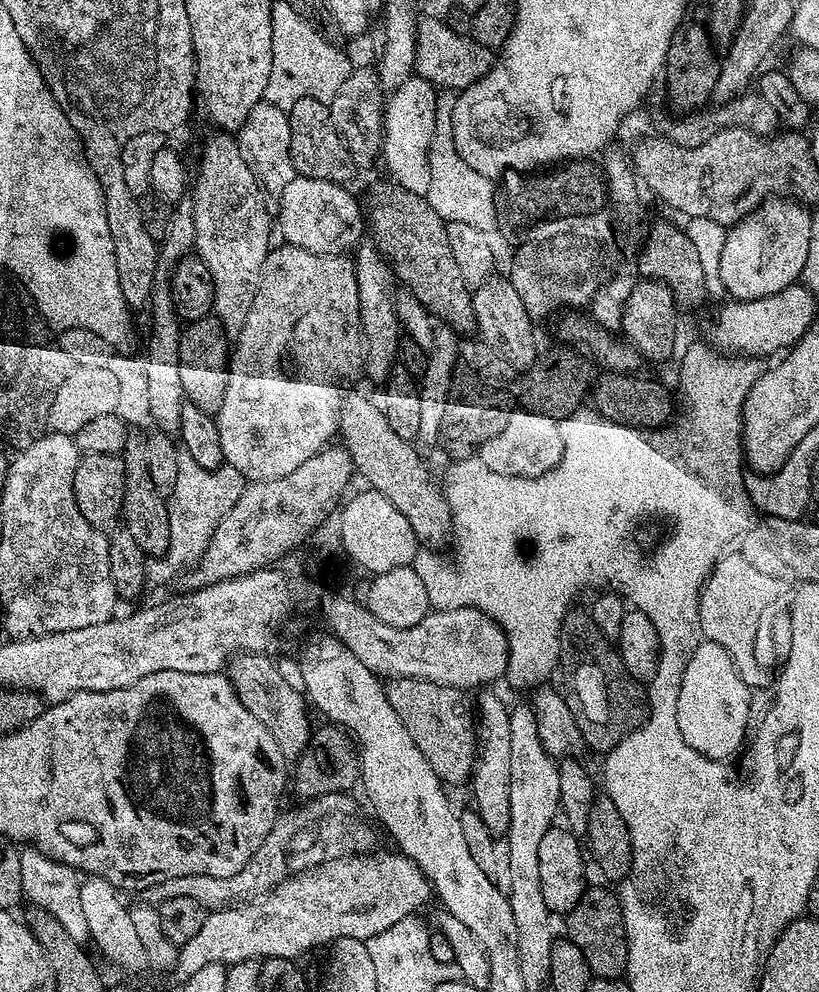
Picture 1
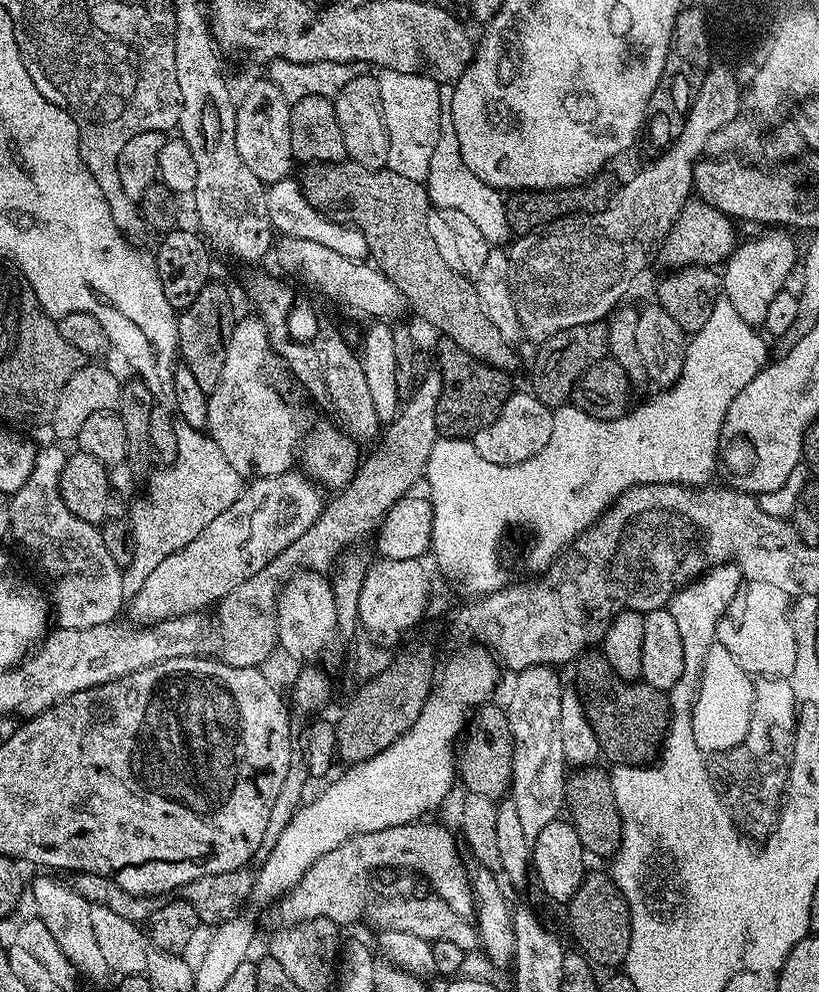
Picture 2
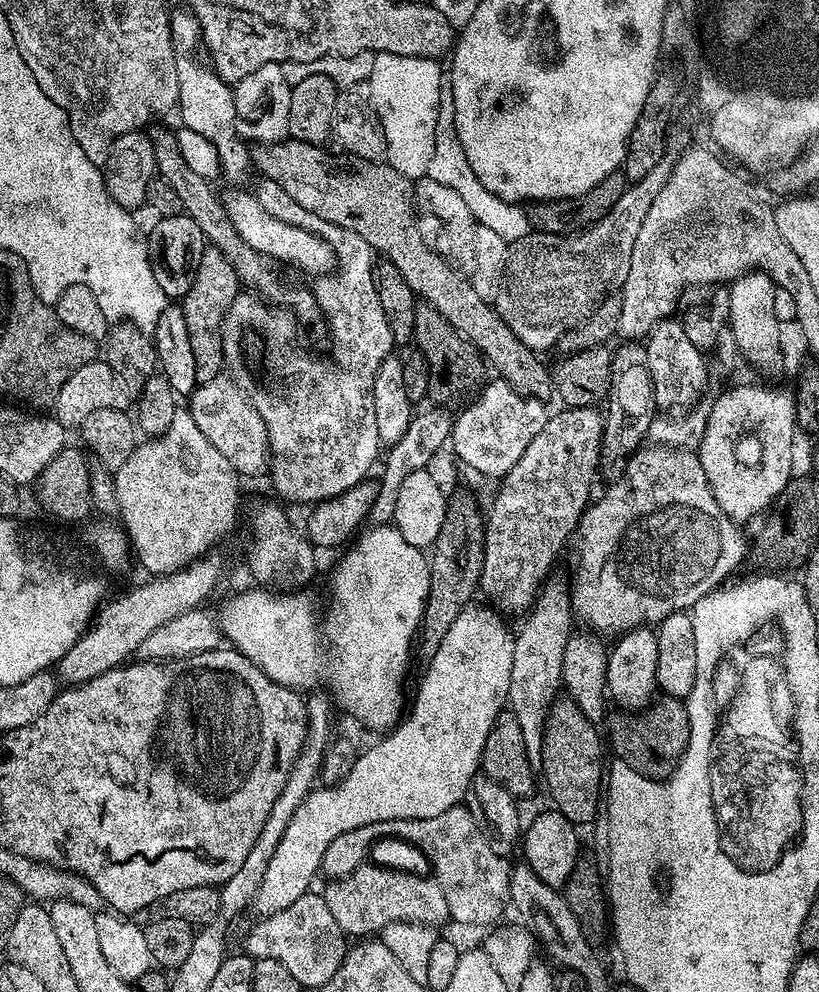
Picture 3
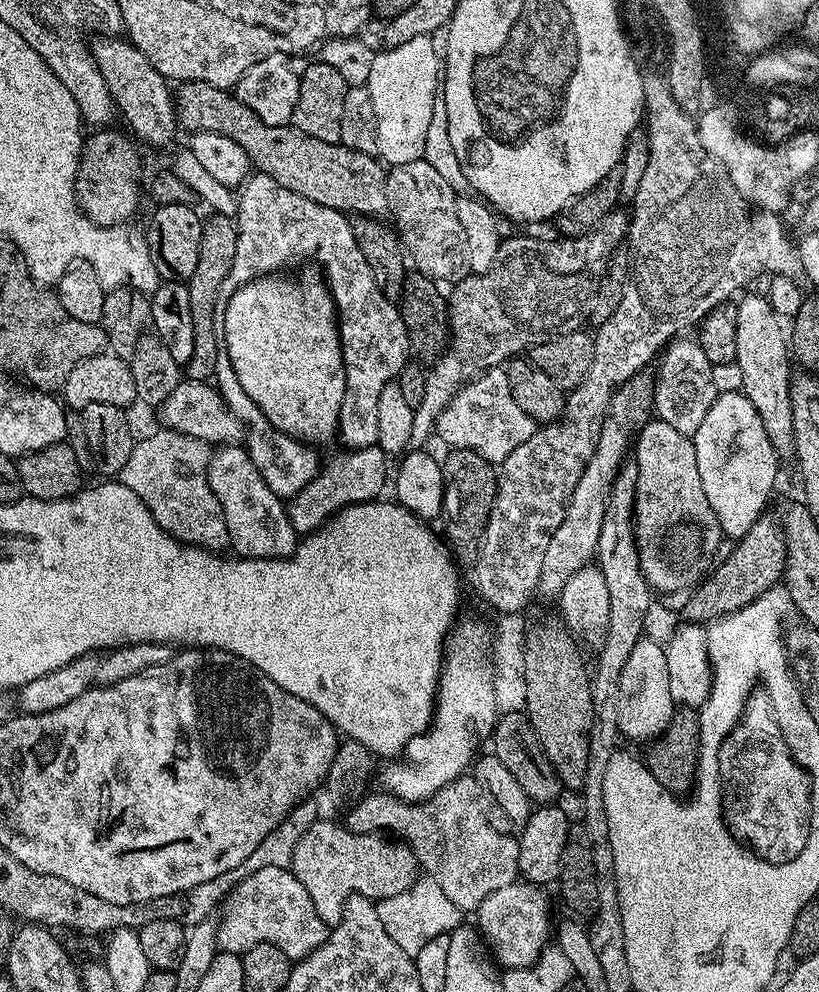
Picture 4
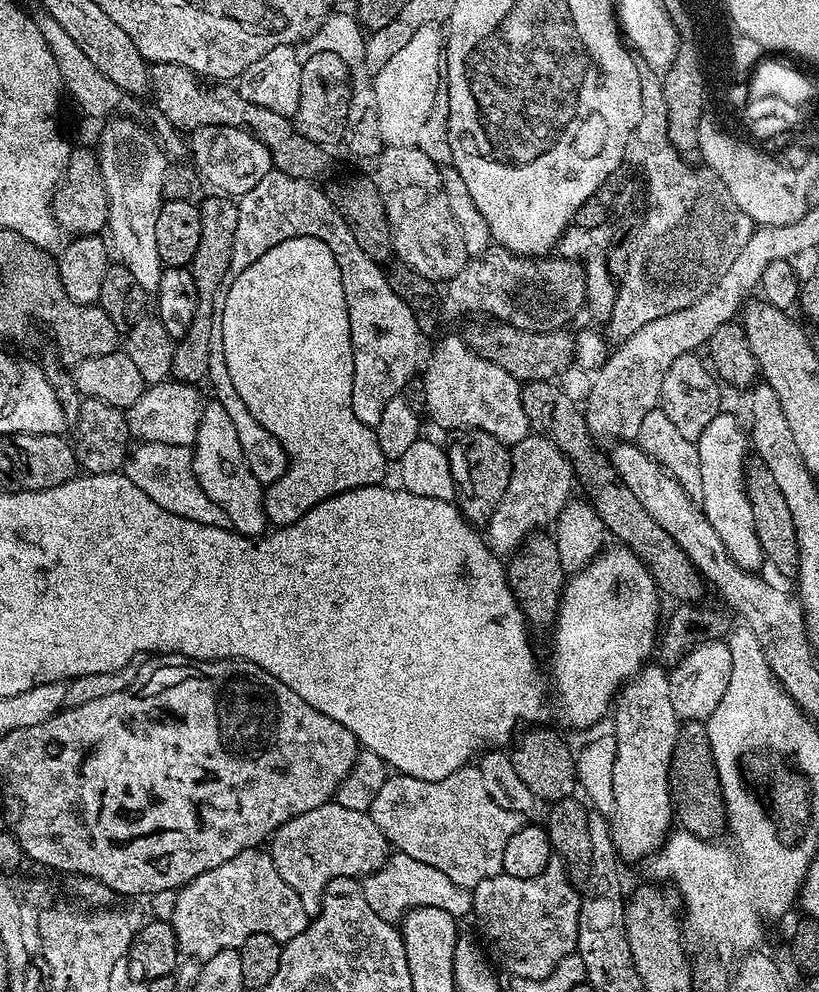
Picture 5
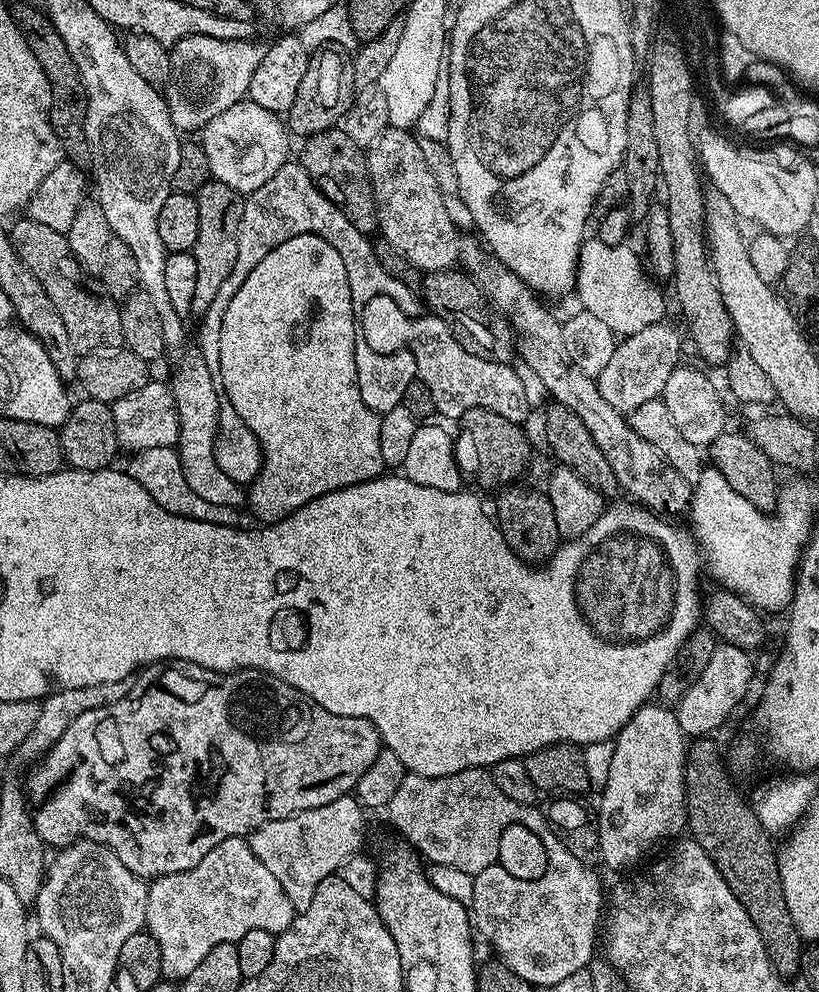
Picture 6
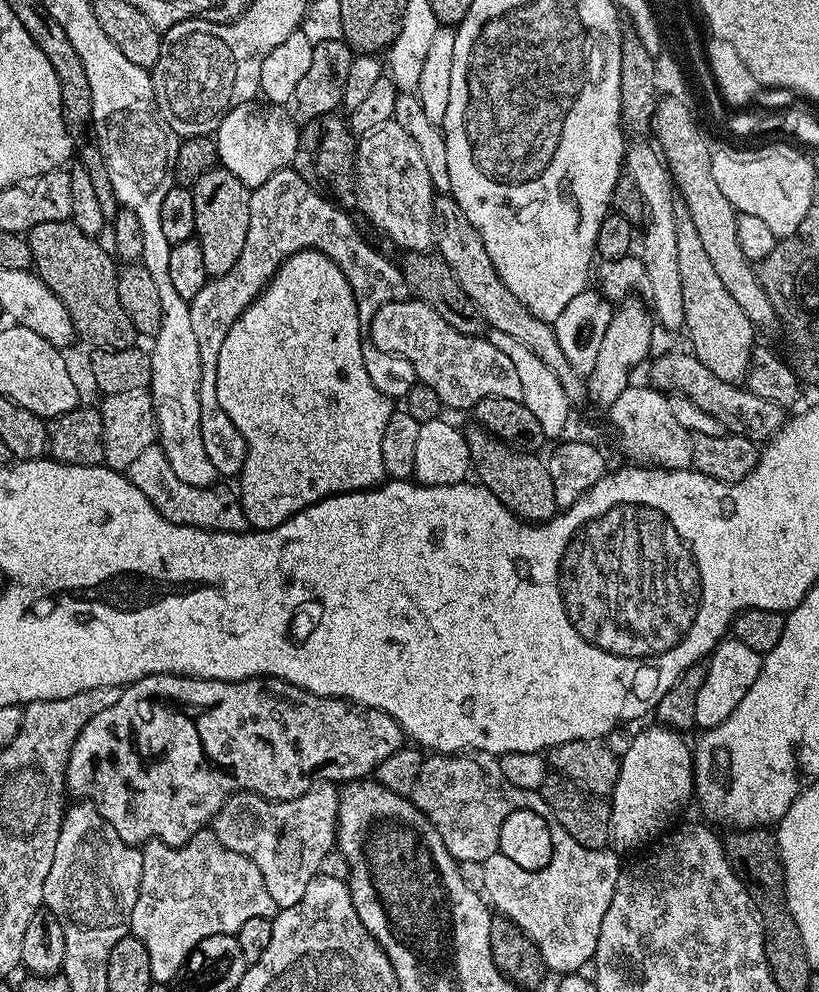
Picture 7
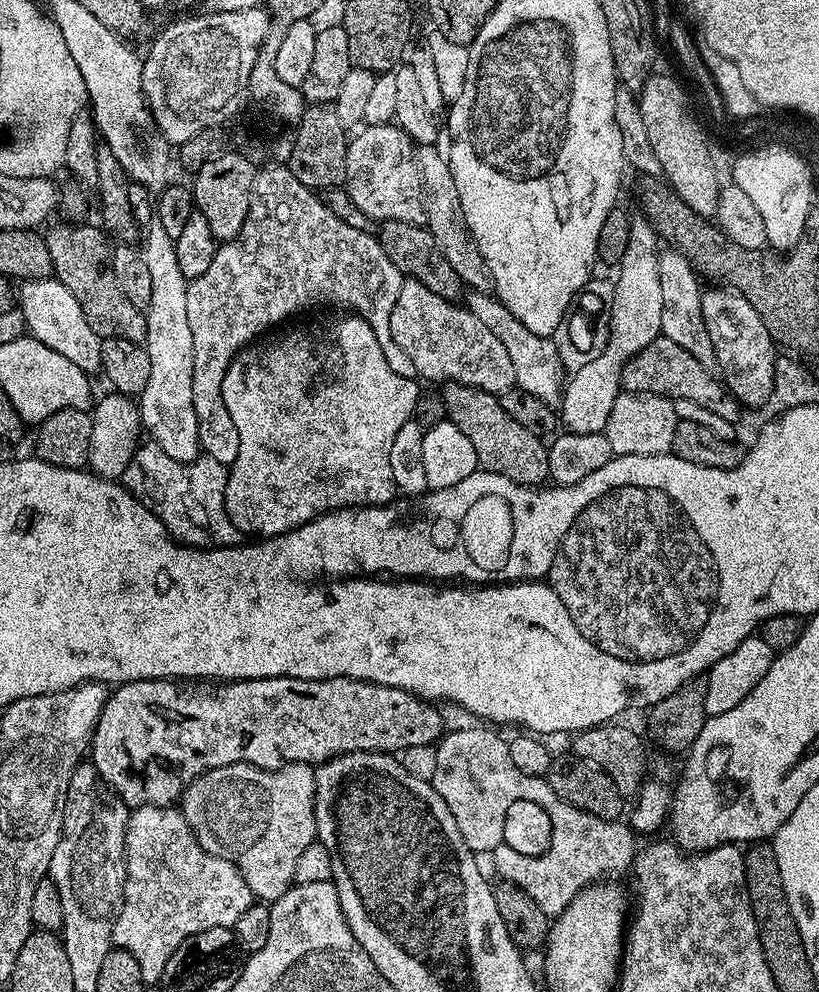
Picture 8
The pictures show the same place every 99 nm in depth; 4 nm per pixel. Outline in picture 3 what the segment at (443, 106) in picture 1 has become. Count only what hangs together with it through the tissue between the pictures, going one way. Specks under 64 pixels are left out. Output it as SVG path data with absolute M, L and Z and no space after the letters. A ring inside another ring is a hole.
M448 106L440 109L438 126L434 134L434 158L430 158L428 176L442 182L442 186L450 186L450 190L454 190L454 194L458 194L458 198L466 202L470 214L474 214L477 225L494 230L508 245L533 231L527 211L519 203L498 198L498 194L490 194L490 190L486 190L486 186L478 182L478 174L470 170L470 162L466 162L466 150L462 150L460 139L456 137L456 128L452 125L452 110Z

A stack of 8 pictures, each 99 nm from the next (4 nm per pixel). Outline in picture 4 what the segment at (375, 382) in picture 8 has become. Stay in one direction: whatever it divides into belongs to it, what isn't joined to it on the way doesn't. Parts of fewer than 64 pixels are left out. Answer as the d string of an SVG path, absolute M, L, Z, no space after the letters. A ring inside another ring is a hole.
M301 275L297 285L256 282L237 288L233 292L236 300L232 302L232 308L226 306L222 323L222 338L234 365L234 374L238 374L238 382L242 382L242 390L254 398L254 406L270 418L274 427L308 446L321 446L337 435L346 392L346 376L340 372L340 326L336 319L336 304L327 283L316 276ZM353 448L345 451L345 456L336 456L321 467L319 476L315 476L297 496L287 501L288 517L298 534L316 532L327 520L332 519L351 504L361 504L367 500L375 500L381 495L384 483L389 483L389 457L379 448Z

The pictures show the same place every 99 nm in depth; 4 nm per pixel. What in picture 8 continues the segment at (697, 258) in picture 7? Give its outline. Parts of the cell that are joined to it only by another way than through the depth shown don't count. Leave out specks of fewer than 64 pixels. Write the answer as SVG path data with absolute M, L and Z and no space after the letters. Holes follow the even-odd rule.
M728 286L708 287L701 291L700 301L702 318L710 334L715 367L728 391L745 409L760 408L767 400L773 399L778 345L772 339L770 330L766 330L766 322L762 322L758 310L754 310L754 306L750 306L740 292Z

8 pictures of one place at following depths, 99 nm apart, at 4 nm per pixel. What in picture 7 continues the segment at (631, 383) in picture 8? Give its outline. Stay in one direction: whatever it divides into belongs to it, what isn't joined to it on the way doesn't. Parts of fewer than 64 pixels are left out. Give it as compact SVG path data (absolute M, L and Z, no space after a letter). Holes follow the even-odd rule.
M691 351L664 352L656 361L653 359L651 387L665 394L682 394L696 406L706 410L718 422L722 422L725 433L734 436L745 436L757 442L767 442L775 436L786 419L785 409L774 402L766 402L766 398L758 398L758 394L749 392L740 384L722 382L718 374L714 374Z

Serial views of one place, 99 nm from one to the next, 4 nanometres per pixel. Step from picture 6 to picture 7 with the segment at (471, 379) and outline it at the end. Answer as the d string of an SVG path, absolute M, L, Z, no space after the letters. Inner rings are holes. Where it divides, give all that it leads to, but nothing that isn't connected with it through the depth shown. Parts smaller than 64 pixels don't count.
M401 298L382 305L370 321L370 328L372 328L372 340L381 348L381 353L398 356L410 362L410 366L414 366L416 371L417 381L430 386L431 390L438 394L445 409L472 410L484 398L508 398L519 401L523 398L518 373L502 350L492 346L483 335L467 336L465 333L460 333L454 326L450 326L437 310L420 299Z

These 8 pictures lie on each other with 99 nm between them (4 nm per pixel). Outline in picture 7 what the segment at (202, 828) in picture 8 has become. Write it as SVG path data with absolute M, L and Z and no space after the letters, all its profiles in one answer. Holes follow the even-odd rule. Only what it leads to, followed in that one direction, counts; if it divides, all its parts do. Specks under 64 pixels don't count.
M327 782L293 800L267 800L240 790L225 799L210 828L222 846L250 858L262 870L266 890L270 890L277 909L289 908L306 894L306 886L320 871L322 858L336 848L339 801L337 785Z

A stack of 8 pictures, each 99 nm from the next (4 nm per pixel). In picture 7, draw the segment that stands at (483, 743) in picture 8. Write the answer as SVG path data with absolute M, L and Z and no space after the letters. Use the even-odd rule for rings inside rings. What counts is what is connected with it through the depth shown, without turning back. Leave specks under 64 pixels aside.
M488 752L429 755L414 782L410 799L434 825L438 834L442 834L442 842L446 842L446 850L450 850L452 857L466 863L484 862L491 855L499 853L502 822L506 822L514 810L534 810L534 814L542 814L542 818L549 821L556 860L560 860L560 868L568 868L568 876L572 876L568 940L540 940L537 948L544 960L544 967L549 973L579 973L583 964L595 957L598 930L602 930L602 918L606 918L610 898L614 898L614 886L622 871L622 863L615 856L615 851L588 848L572 839L556 819L556 811L545 802L539 791L522 790L506 782L499 759Z

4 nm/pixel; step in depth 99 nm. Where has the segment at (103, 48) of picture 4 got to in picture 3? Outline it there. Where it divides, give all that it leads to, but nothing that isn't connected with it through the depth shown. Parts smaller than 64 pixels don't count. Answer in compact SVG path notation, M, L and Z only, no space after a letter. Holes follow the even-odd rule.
M156 128L151 129L150 135L159 179L170 182L170 186L174 186L178 198L182 198L184 212L190 218L194 218L194 222L201 227L207 243L222 253L227 261L234 266L235 273L240 278L246 279L252 284L258 284L258 286L272 286L270 276L274 271L273 267L265 260L265 257L242 241L241 235L228 221L228 212L224 209L221 197L219 195L216 197L215 190L208 185L211 183L205 177L194 174L194 170L190 170L186 166L186 162L182 159L182 150L178 150L176 145L176 132L173 129Z

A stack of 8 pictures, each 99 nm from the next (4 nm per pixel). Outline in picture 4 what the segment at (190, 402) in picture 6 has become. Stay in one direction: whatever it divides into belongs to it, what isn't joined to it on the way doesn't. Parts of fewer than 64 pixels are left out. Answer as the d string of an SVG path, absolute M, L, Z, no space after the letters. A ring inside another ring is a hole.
M220 446L212 452L212 461L208 464L208 481L210 490L214 490L214 498L218 498L218 506L222 506L222 514L226 518L228 527L228 543L231 551L237 557L257 560L283 560L284 557L292 555L298 543L298 533L288 517L285 501L262 482L262 474L258 474L258 466L250 458L247 449L242 446Z

